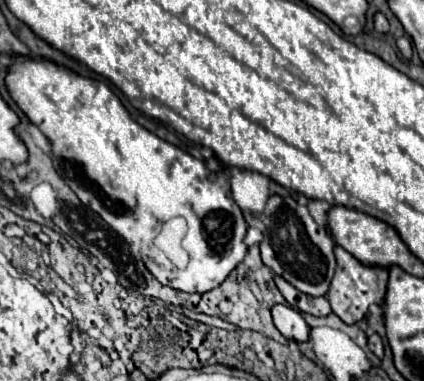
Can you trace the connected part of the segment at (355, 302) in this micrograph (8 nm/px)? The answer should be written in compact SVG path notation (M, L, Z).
M335 244L335 256L337 256L337 270L331 280L331 288L327 292L327 300L331 304L331 310L345 322L345 324L355 324L359 322L365 314L369 304L381 304L387 292L387 268L381 266L365 266L361 264L355 256L351 256L345 248Z

